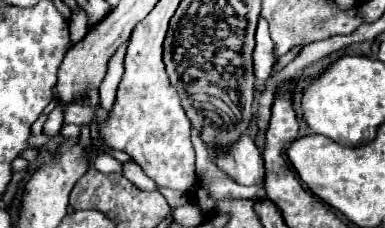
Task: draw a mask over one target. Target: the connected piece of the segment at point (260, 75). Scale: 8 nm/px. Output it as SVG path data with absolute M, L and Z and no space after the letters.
M260 18L258 30L256 30L256 48L254 48L254 72L258 80L256 84L262 84L272 72L272 66L276 62L276 58L272 56L272 48L274 48L274 42L270 38L268 24L266 20Z

